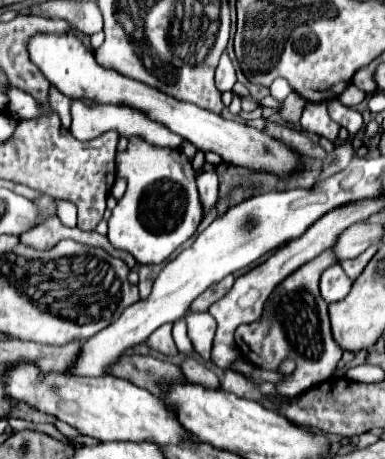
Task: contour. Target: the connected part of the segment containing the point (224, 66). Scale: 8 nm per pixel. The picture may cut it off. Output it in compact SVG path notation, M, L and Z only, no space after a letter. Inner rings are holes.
M227 52L221 54L221 60L219 60L219 66L217 66L217 72L215 72L215 84L221 92L225 90L233 90L233 84L235 84L235 68L227 56Z

